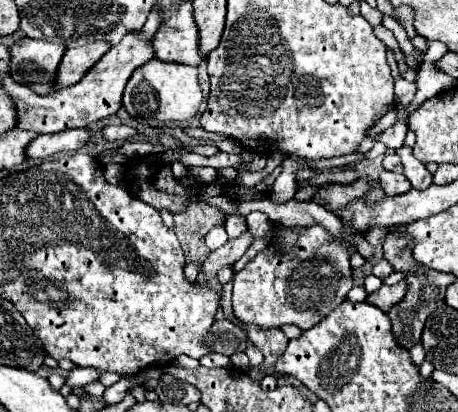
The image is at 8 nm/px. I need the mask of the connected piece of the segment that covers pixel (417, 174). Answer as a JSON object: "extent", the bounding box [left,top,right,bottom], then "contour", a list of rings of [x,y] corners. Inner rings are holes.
{"extent":[397,146,433,190],"contour":[[[401,146],[401,148],[397,150],[397,154],[399,154],[401,162],[403,162],[403,174],[405,174],[405,178],[411,182],[413,188],[425,190],[425,188],[429,188],[429,186],[433,184],[433,174],[425,168],[423,162],[419,162],[419,160],[413,156],[411,148]]]}

